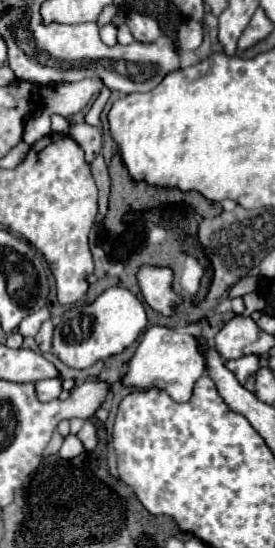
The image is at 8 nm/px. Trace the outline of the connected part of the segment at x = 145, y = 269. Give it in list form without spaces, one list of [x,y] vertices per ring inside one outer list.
[[[144,264],[140,266],[136,278],[142,296],[152,310],[156,310],[162,316],[176,314],[178,306],[182,304],[182,298],[172,290],[172,280],[174,280],[172,268]]]

